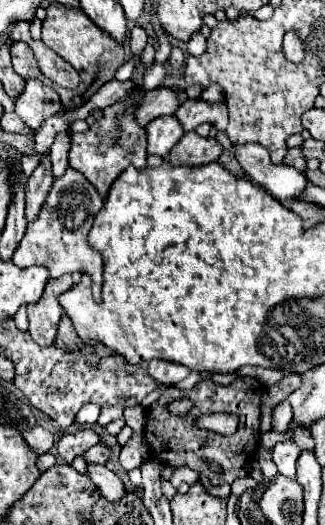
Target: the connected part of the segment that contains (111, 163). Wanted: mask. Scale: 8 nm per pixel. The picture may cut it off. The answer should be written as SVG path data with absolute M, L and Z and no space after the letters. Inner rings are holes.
M146 45L144 53L140 55L140 65L134 69L132 81L136 83L136 87L132 91L128 91L128 95L116 103L106 107L102 113L102 119L90 127L86 133L76 133L72 135L72 147L70 147L70 167L74 167L76 171L84 173L86 179L98 189L98 193L102 197L106 197L112 181L128 167L134 165L138 169L146 167L146 129L140 127L140 123L136 123L136 107L140 107L140 103L128 103L132 101L132 97L136 93L144 91L144 71L154 63L154 53L156 49L152 45Z

